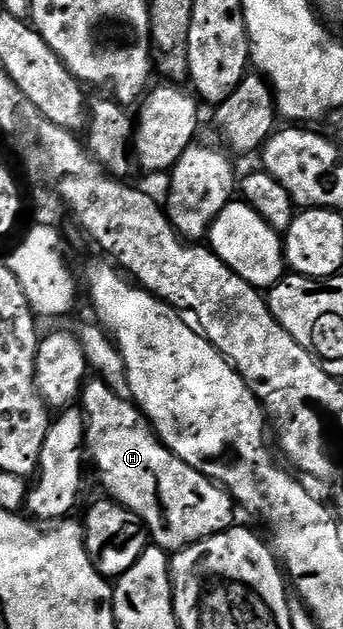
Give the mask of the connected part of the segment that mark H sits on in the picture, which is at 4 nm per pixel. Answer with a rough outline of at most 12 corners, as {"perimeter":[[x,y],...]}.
{"perimeter":[[82,388],[100,483],[175,553],[237,522],[132,401]]}

